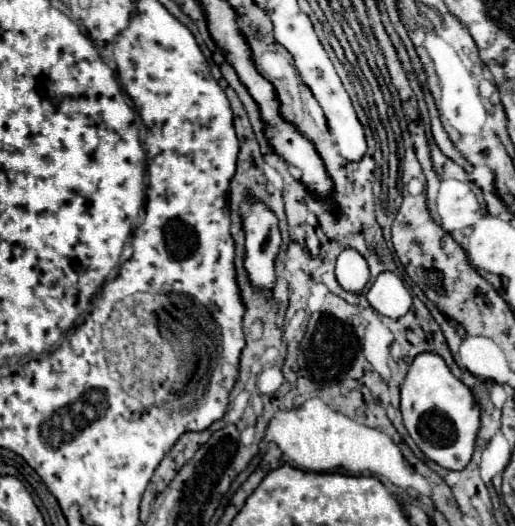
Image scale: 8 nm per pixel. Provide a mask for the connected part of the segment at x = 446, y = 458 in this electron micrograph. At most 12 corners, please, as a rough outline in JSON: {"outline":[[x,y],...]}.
{"outline":[[439,355],[401,383],[405,429],[427,459],[467,467],[479,405]]}

